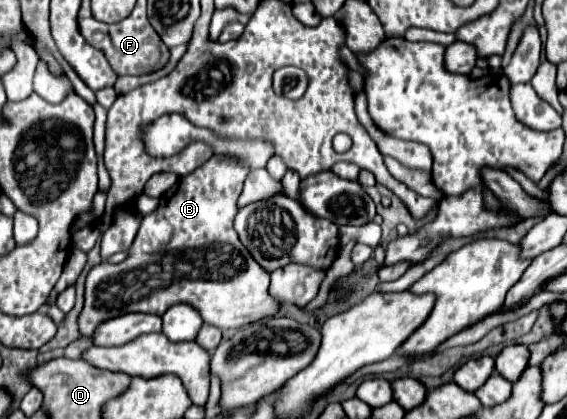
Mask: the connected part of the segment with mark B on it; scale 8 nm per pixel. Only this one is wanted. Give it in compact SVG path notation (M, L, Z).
M213 155L193 173L179 177L179 181L165 195L161 195L157 209L141 219L141 227L135 243L129 249L129 257L119 265L99 263L89 271L85 281L85 305L77 319L79 333L83 337L91 337L101 321L125 313L141 311L163 315L175 303L193 305L205 323L211 323L219 329L239 329L277 315L281 303L269 295L269 273L251 257L233 229L237 199L247 173L249 167L239 159Z

